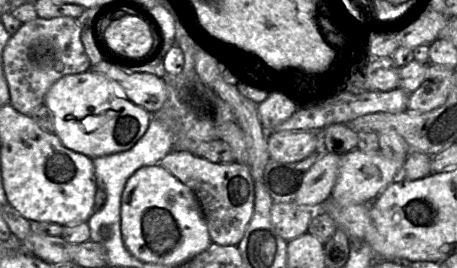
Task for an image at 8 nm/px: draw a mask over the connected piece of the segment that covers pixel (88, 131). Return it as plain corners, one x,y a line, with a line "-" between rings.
88,70
69,74
58,79
47,91
44,104
51,111
54,134
68,149
84,154
91,159
129,150
146,132
152,114
125,98
118,87
107,77

